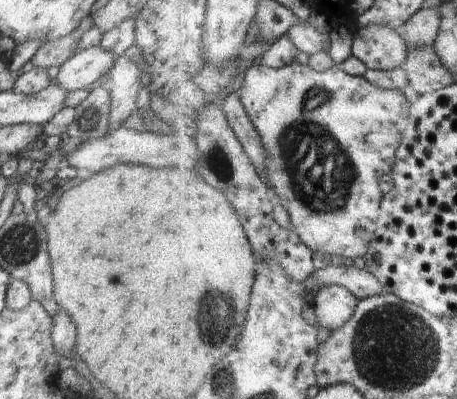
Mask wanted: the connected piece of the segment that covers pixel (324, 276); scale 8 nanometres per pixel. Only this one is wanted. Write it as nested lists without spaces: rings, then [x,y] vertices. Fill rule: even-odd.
[[[352,262],[342,266],[326,266],[321,270],[315,270],[313,276],[321,287],[346,286],[360,300],[383,294],[386,291],[382,282],[369,269],[360,270]]]

